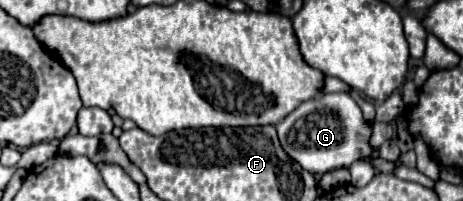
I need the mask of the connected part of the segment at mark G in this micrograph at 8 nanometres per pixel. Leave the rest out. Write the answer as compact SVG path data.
M336 92L336 94L322 94L316 96L304 104L300 104L294 112L290 112L284 120L280 120L276 124L278 128L278 136L282 142L282 148L288 152L290 158L294 158L304 170L312 172L312 174L324 174L336 168L350 168L354 162L368 162L372 164L376 158L382 158L386 162L394 162L396 160L396 144L394 142L386 142L380 148L374 148L370 144L370 136L372 136L372 126L378 120L378 116L374 120L364 120L360 106L356 104L356 100L346 94L346 92Z

